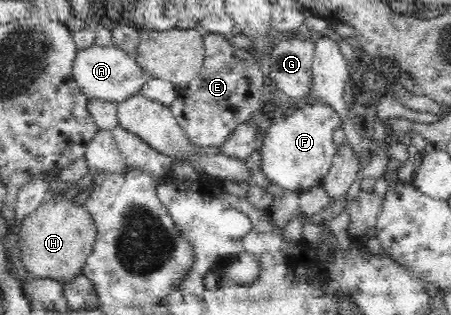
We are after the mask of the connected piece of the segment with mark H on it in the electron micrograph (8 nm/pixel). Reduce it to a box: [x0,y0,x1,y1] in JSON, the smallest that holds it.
[18,187,97,284]

